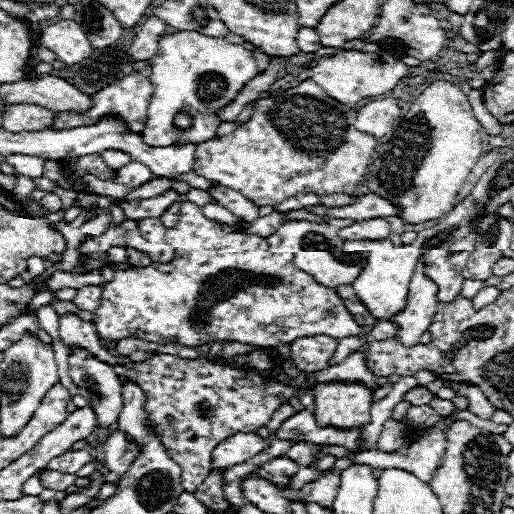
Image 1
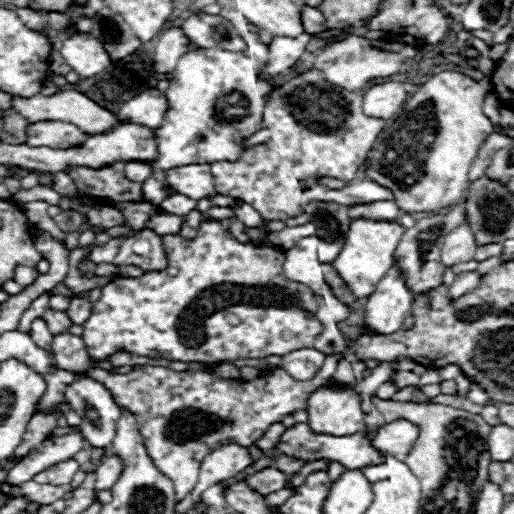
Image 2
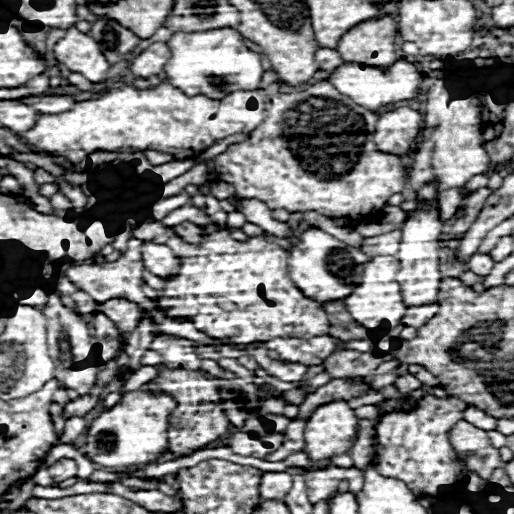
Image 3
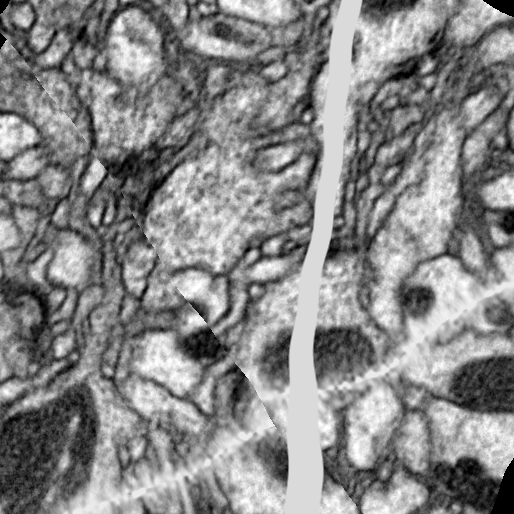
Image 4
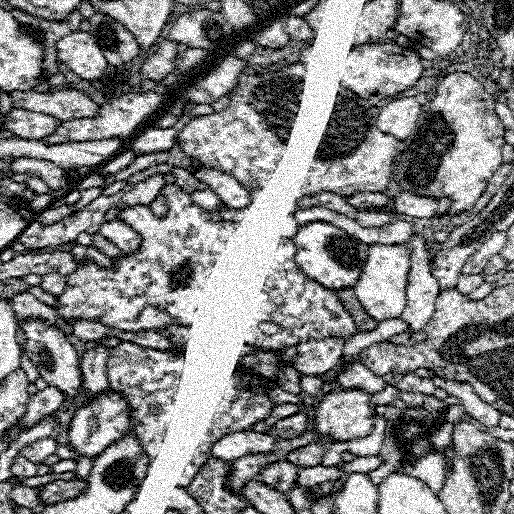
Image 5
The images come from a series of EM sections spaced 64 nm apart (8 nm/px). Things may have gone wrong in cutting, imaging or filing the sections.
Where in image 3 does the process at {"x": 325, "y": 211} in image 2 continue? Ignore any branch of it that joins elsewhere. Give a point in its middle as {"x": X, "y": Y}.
{"x": 326, "y": 269}

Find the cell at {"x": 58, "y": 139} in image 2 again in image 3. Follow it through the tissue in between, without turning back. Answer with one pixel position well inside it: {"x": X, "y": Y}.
{"x": 13, "y": 115}

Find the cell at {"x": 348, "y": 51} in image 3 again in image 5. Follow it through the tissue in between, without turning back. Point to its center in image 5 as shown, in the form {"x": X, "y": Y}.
{"x": 367, "y": 22}

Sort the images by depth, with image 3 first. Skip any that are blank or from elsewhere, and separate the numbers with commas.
3, 4, 5, 1, 2

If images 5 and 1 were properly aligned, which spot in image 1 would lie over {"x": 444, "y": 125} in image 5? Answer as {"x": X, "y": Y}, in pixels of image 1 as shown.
{"x": 423, "y": 128}

